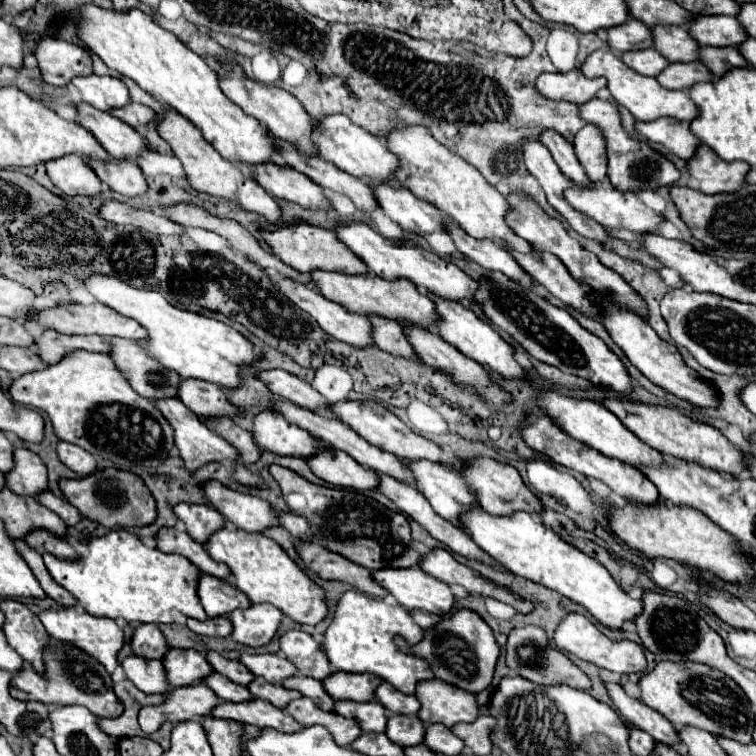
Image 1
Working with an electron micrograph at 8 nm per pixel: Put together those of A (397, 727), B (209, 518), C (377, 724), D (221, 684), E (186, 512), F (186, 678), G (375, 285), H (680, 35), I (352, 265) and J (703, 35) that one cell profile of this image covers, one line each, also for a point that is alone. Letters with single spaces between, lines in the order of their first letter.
A
B E
C
D
F
G
H
I
J

